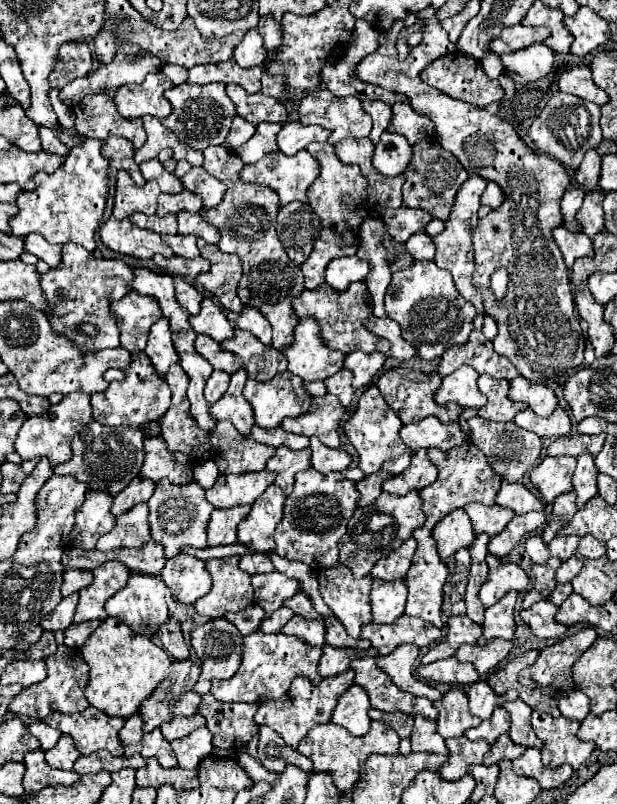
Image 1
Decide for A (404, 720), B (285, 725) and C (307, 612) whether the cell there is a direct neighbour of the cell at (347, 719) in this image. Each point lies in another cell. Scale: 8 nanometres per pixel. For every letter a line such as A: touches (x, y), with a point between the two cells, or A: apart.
A: touches (368, 713)
B: touches (337, 699)
C: apart

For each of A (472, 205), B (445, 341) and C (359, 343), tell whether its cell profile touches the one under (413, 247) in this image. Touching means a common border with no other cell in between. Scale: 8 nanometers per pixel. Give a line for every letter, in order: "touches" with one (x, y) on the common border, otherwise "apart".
A: touches (435, 249)
B: touches (423, 260)
C: apart

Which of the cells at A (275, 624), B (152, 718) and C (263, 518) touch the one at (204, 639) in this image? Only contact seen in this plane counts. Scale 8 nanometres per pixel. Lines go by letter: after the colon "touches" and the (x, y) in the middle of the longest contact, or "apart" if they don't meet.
A: apart
B: touches (196, 681)
C: apart

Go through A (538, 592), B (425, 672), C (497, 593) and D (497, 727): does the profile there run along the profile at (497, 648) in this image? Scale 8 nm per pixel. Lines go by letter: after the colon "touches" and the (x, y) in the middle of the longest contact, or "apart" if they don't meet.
A: apart
B: touches (467, 662)
C: apart
D: apart

